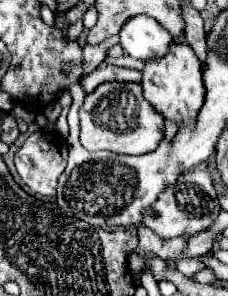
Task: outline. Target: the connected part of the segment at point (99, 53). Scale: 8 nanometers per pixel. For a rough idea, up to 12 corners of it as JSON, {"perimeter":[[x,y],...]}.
{"perimeter":[[119,35],[105,39],[99,45],[86,44],[83,49],[92,51],[93,71],[106,58],[107,51],[119,44]]}

